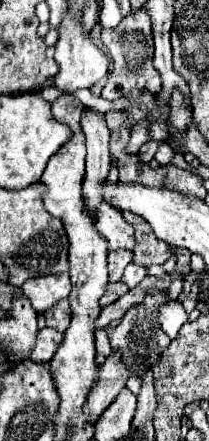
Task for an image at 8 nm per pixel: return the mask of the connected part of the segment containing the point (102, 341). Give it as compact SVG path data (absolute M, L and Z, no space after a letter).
M98 329L98 333L96 333L96 345L98 345L98 353L102 353L106 357L112 353L110 339L108 339L108 333L104 329Z

